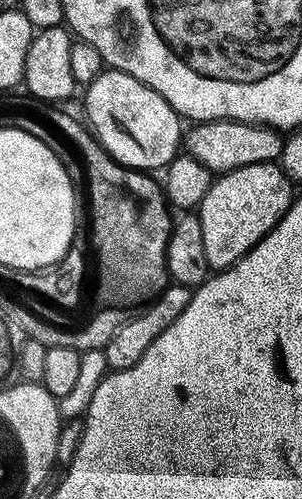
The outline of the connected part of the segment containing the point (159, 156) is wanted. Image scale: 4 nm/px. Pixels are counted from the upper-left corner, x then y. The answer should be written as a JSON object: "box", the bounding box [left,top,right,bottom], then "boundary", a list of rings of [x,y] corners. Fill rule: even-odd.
{"box":[83,68,183,172],"boundary":[[[106,68],[87,87],[84,94],[83,101],[88,125],[93,125],[93,130],[97,133],[102,148],[105,149],[102,151],[114,162],[119,162],[131,170],[154,172],[153,170],[160,171],[168,166],[169,161],[177,157],[179,147],[183,142],[183,129],[181,130],[183,122],[177,111],[171,108],[171,104],[167,104],[167,100],[163,96],[159,96],[159,92],[155,92],[147,84],[135,80],[135,76],[131,76],[127,72]]]}

